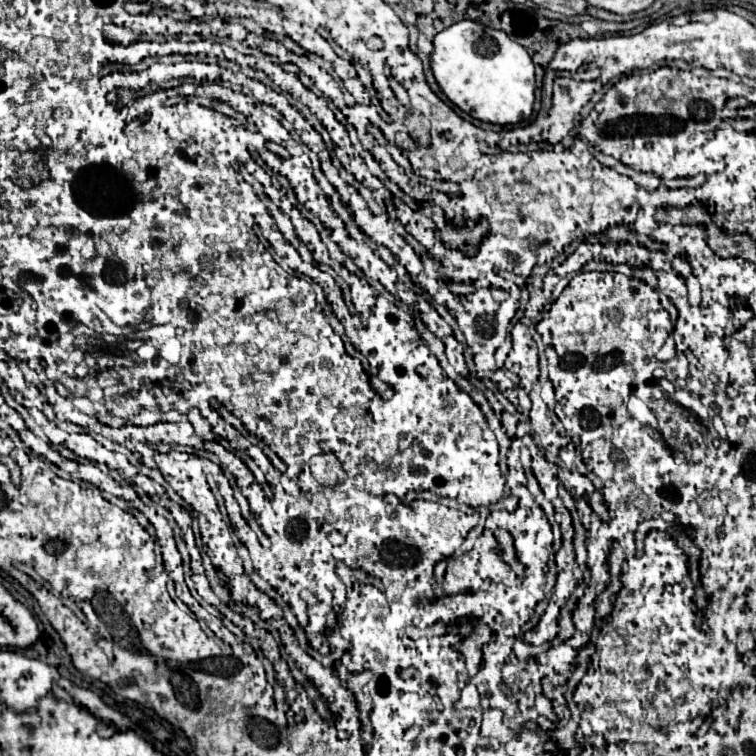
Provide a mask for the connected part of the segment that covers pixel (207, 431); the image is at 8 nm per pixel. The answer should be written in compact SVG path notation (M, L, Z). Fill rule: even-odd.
M191 408L188 411L187 416L190 419L190 422L193 424L194 428L196 429L197 435L200 436L203 440L211 441L217 439L217 441L221 445L230 450L228 441L220 438L212 431L212 426L205 418L202 417L197 408Z

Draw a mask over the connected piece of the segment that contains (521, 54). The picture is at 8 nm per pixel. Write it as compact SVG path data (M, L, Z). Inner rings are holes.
M458 21L434 37L432 73L442 93L478 121L516 125L532 115L534 63L526 49L504 31L478 21Z

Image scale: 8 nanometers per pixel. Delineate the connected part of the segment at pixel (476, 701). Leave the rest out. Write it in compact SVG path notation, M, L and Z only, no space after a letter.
M467 682L463 690L461 691L461 695L459 700L455 703L455 708L472 708L479 709L480 707L480 696L477 691L476 686L472 682Z

